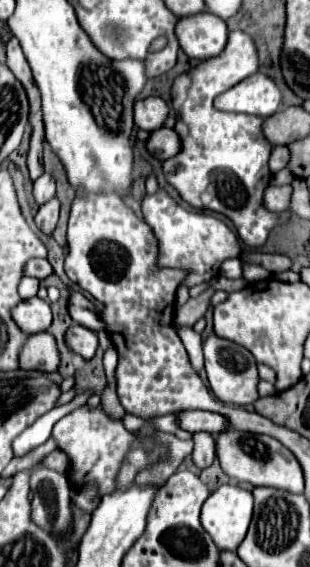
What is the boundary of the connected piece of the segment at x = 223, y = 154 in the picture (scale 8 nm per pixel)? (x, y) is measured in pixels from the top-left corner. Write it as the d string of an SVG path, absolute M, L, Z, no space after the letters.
M231 31L225 51L217 59L199 63L189 73L175 79L171 95L177 111L175 131L185 139L185 151L163 161L165 179L181 193L183 201L199 209L211 209L229 217L241 241L259 249L277 225L291 221L293 211L271 213L263 205L263 193L269 187L269 155L273 145L263 135L263 117L221 113L213 107L213 99L259 71L259 53L251 35Z

